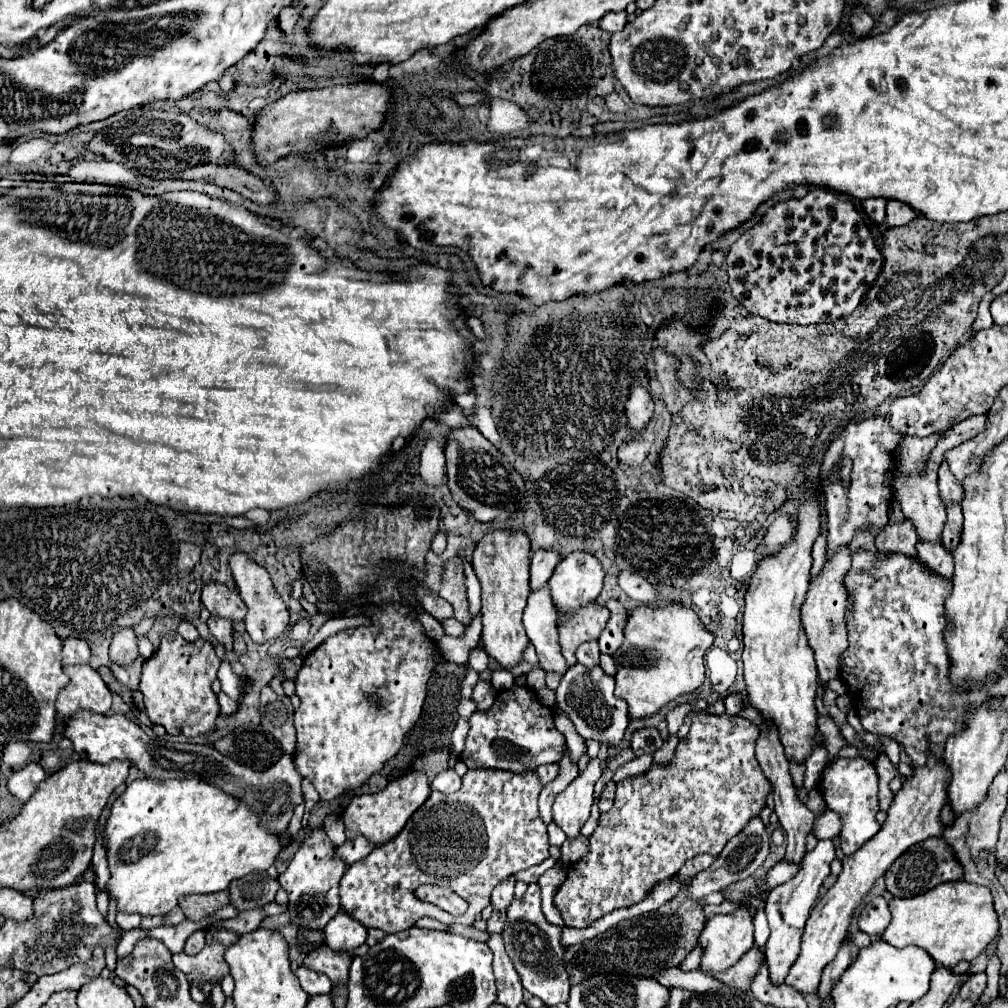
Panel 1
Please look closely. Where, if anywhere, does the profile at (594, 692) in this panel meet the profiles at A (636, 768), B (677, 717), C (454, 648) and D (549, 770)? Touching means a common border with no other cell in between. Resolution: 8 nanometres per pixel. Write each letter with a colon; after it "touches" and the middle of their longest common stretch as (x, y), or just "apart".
A: apart
B: apart
C: apart
D: apart

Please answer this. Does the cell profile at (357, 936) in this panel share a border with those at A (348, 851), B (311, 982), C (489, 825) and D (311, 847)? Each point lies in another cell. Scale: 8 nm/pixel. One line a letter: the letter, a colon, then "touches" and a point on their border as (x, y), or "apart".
A: apart
B: apart
C: touches (354, 918)
D: touches (331, 919)

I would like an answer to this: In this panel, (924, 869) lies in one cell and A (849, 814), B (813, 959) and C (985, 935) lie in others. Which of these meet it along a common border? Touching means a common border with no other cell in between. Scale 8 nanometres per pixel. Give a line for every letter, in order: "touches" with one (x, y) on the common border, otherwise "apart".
A: apart
B: touches (910, 847)
C: touches (928, 889)

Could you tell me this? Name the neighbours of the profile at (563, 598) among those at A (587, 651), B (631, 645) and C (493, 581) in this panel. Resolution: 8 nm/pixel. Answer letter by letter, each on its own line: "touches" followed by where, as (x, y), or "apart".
A: apart
B: apart
C: apart

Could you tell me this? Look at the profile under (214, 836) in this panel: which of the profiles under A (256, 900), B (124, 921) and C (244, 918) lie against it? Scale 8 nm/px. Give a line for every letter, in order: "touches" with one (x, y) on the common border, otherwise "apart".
A: touches (243, 876)
B: touches (130, 912)
C: apart

